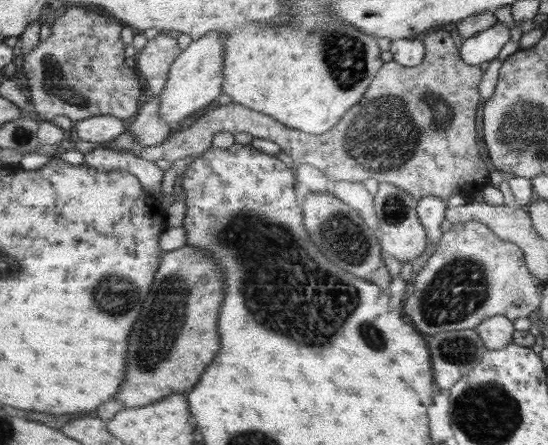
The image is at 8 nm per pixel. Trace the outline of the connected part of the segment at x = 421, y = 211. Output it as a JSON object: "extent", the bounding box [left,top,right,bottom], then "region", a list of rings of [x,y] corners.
{"extent":[416,196,445,253],"region":[[[434,196],[421,197],[416,200],[416,217],[425,231],[425,252],[433,253],[442,232],[439,224],[444,219],[445,201]]]}

